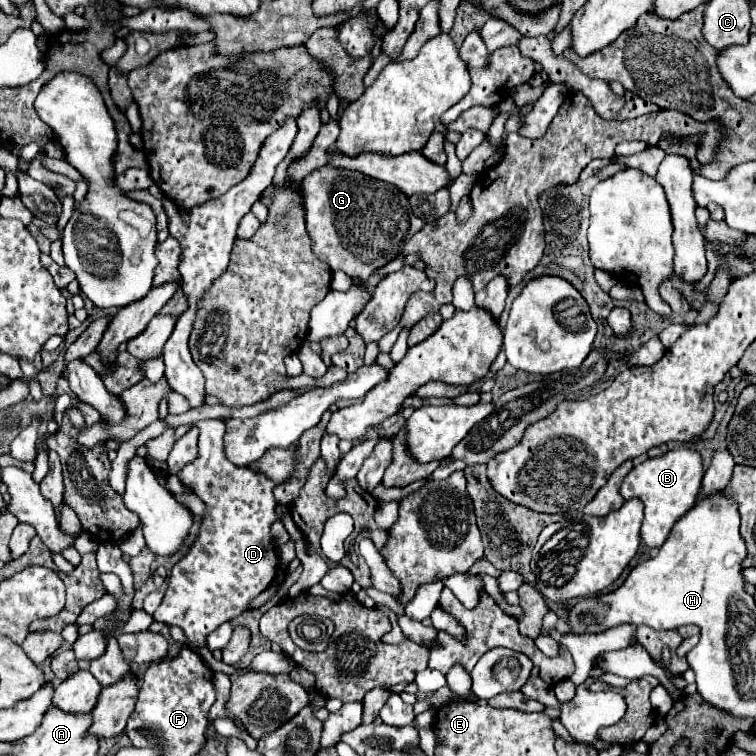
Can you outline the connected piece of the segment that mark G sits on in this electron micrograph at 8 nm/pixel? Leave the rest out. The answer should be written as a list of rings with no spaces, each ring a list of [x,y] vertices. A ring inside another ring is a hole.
[[[321,166],[319,170],[311,172],[309,176],[303,178],[303,200],[305,200],[305,212],[307,212],[307,230],[313,240],[313,252],[329,264],[331,270],[341,270],[349,276],[357,278],[367,278],[371,276],[377,268],[383,268],[389,264],[393,258],[399,256],[401,248],[409,242],[409,238],[423,228],[423,220],[411,214],[409,198],[395,188],[393,184],[375,180],[371,176],[365,176],[361,172],[353,170],[341,170],[333,166]]]

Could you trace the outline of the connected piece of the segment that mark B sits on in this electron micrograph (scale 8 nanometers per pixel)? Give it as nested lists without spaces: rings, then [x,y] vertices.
[[[685,446],[671,450],[665,456],[649,458],[627,474],[627,478],[621,484],[623,500],[639,498],[645,506],[645,518],[641,524],[643,546],[659,548],[667,540],[673,528],[673,522],[679,520],[687,512],[687,508],[691,508],[697,502],[697,496],[701,490],[701,478],[703,478],[701,456],[695,450]]]

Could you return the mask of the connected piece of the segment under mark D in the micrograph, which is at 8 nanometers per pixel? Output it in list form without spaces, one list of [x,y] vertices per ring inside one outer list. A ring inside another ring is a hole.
[[[221,418],[217,420],[197,420],[193,422],[201,430],[199,436],[199,458],[183,470],[179,470],[179,480],[185,486],[185,490],[195,492],[203,504],[205,504],[205,516],[201,520],[201,528],[197,534],[197,540],[189,546],[187,556],[183,556],[167,574],[167,590],[163,596],[163,602],[153,612],[153,620],[175,624],[179,626],[185,636],[189,638],[189,644],[193,648],[205,646],[205,638],[209,632],[213,632],[223,622],[239,616],[245,612],[247,604],[257,598],[265,588],[269,588],[277,578],[279,568],[279,550],[277,544],[271,540],[271,524],[279,518],[275,512],[275,498],[273,488],[275,482],[269,480],[259,470],[235,470],[227,458],[223,458],[223,430],[225,422]]]

